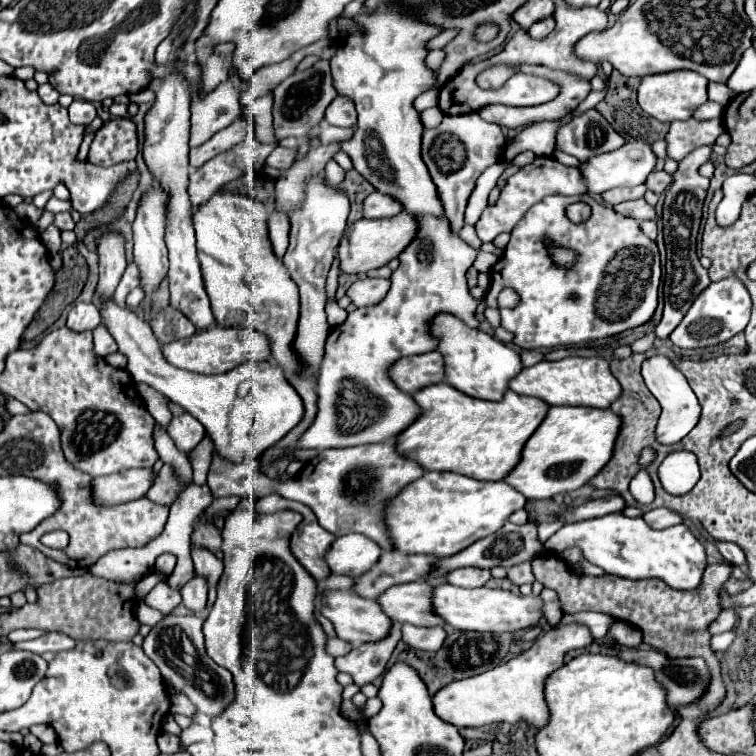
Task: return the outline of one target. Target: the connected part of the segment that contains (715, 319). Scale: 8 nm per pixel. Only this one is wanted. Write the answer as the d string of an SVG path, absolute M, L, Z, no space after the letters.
M730 276L718 282L712 282L692 304L676 332L672 332L670 340L678 348L704 348L704 346L714 346L720 342L730 340L738 332L742 332L750 320L750 294L746 286Z

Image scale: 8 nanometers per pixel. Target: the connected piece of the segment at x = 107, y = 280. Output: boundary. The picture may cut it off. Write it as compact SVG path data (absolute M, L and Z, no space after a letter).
M108 232L102 238L98 238L98 258L100 258L100 280L96 286L94 306L102 308L106 300L112 300L116 284L120 282L120 276L126 268L126 256L124 256L124 238Z

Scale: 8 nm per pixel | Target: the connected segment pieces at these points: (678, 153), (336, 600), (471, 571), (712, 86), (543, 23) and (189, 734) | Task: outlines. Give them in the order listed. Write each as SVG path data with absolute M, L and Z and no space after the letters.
M688 118L684 122L672 122L670 132L666 136L668 142L668 156L680 162L688 156L694 148L704 146L708 142L716 142L716 138L724 132L722 120L696 120Z
M324 590L322 598L320 598L320 612L324 618L328 618L334 628L338 638L358 646L362 642L376 642L382 640L384 636L388 636L392 620L382 612L382 608L378 606L376 600L368 600L362 596L356 596L356 592L352 590Z
M468 566L468 568L456 568L454 572L448 572L448 574L446 574L446 580L448 580L448 584L452 584L452 586L478 588L478 586L484 586L484 584L490 580L490 576L492 576L490 570Z
M710 82L708 84L708 100L712 102L718 102L718 104L728 104L736 94L726 86L726 84L720 84L720 82Z
M538 20L528 28L528 32L532 38L544 38L546 34L552 32L552 28L554 28L554 20Z
M192 722L186 730L182 730L180 738L182 738L182 744L188 746L188 744L192 744L192 742L208 742L208 740L212 738L212 732L210 732L208 728L202 728L200 724Z

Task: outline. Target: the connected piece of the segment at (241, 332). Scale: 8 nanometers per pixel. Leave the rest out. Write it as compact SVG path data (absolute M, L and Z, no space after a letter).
M214 326L210 330L200 330L194 336L174 340L164 346L164 356L170 364L198 374L224 374L236 368L240 362L264 362L270 360L268 352L268 338L262 332L252 328L222 328Z

